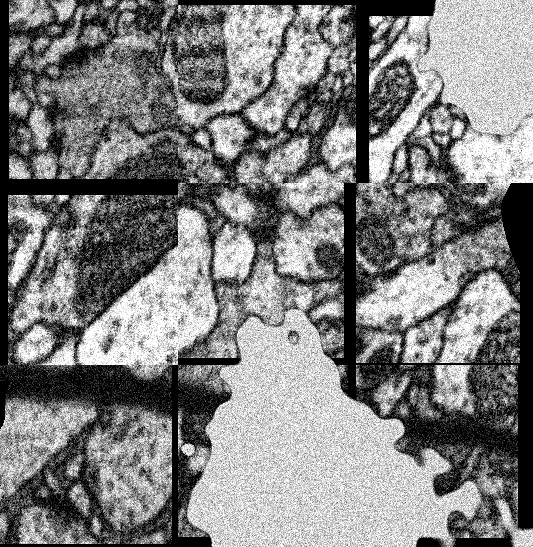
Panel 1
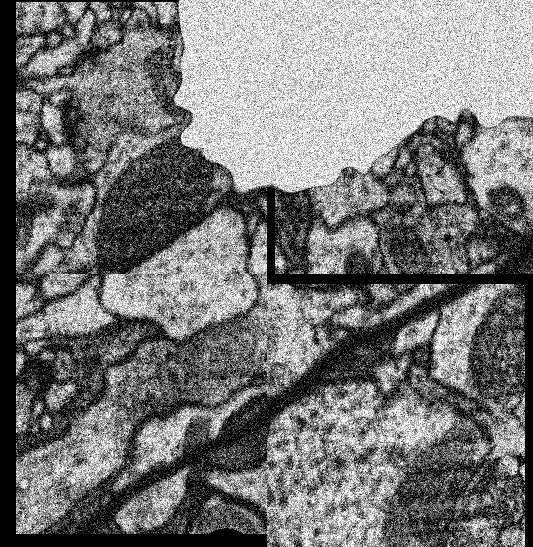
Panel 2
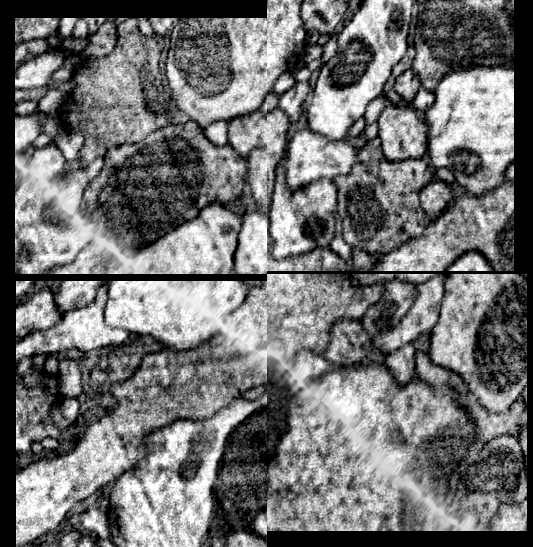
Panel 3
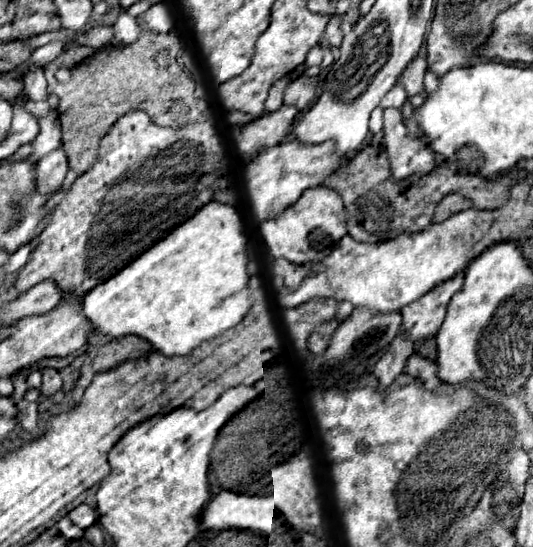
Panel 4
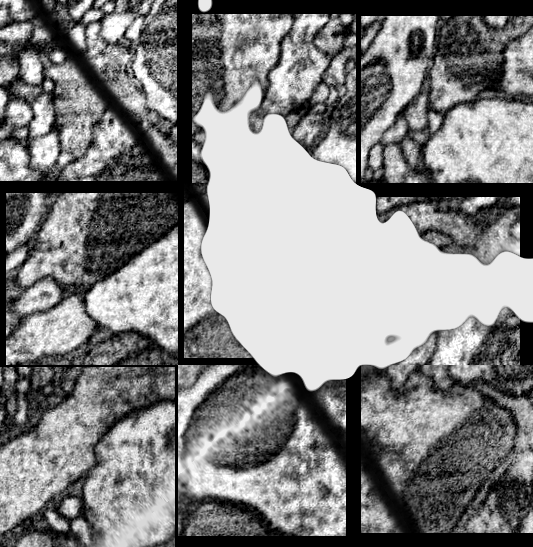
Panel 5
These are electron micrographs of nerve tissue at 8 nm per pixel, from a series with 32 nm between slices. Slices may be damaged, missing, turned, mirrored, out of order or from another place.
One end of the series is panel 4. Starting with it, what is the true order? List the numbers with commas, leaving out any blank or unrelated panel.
4, 5, 1, 2, 3

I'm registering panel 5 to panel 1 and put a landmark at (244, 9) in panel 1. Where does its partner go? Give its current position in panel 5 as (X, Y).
(241, 20)

